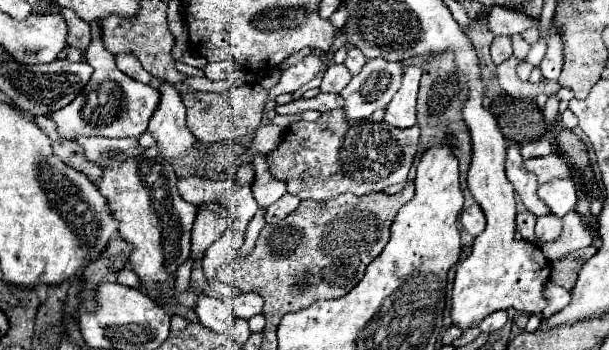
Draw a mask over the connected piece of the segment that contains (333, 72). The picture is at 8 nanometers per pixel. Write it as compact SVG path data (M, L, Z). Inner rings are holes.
M332 63L328 69L326 69L326 75L322 79L322 85L320 85L320 91L322 93L340 93L348 81L352 79L352 75L344 69L344 65L336 65Z

